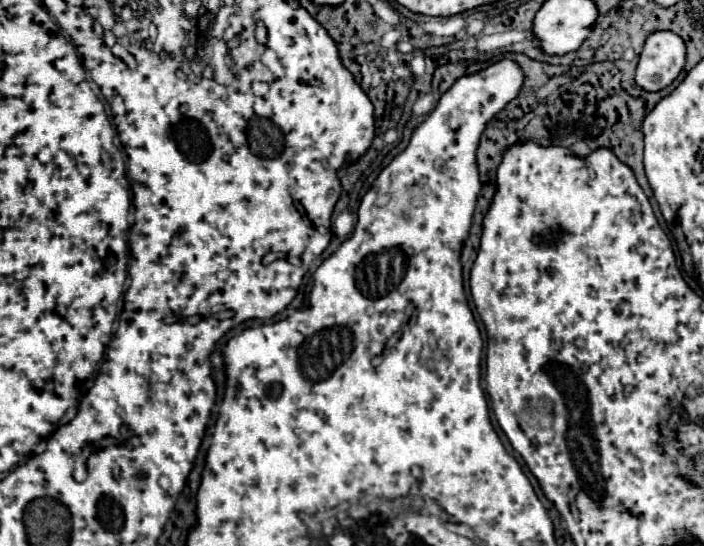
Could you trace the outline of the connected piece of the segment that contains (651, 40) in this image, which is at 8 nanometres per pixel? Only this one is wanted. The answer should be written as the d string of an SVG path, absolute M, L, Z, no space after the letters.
M655 31L645 41L635 81L645 91L659 91L677 79L683 65L683 39L673 31Z

